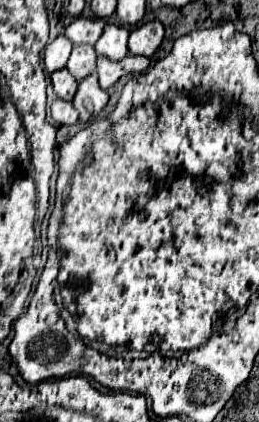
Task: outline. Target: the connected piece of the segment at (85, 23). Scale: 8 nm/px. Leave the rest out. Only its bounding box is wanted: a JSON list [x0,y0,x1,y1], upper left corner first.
[64,16,106,44]

